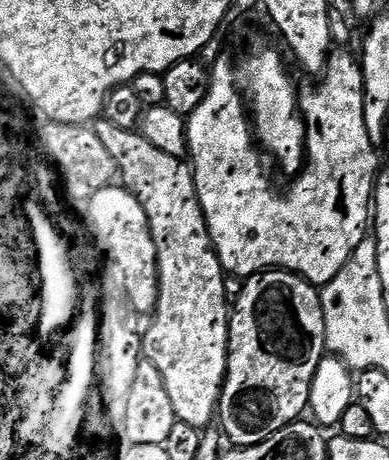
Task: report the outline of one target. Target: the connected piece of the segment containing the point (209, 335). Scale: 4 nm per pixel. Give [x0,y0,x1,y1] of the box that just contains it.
[92,118,231,430]

